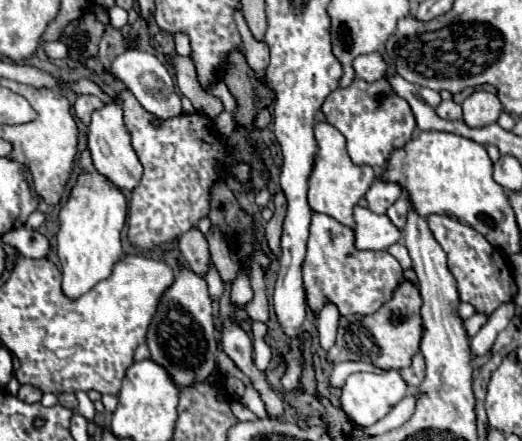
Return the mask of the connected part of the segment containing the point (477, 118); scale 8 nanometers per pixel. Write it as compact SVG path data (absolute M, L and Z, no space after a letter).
M474 91L464 103L464 121L470 127L484 127L496 123L498 115L502 113L502 103L494 93L488 91Z

